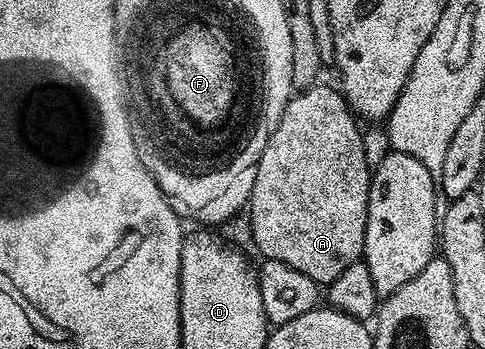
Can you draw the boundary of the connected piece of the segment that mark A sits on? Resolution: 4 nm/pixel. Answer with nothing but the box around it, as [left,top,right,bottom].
[249,84,371,284]

